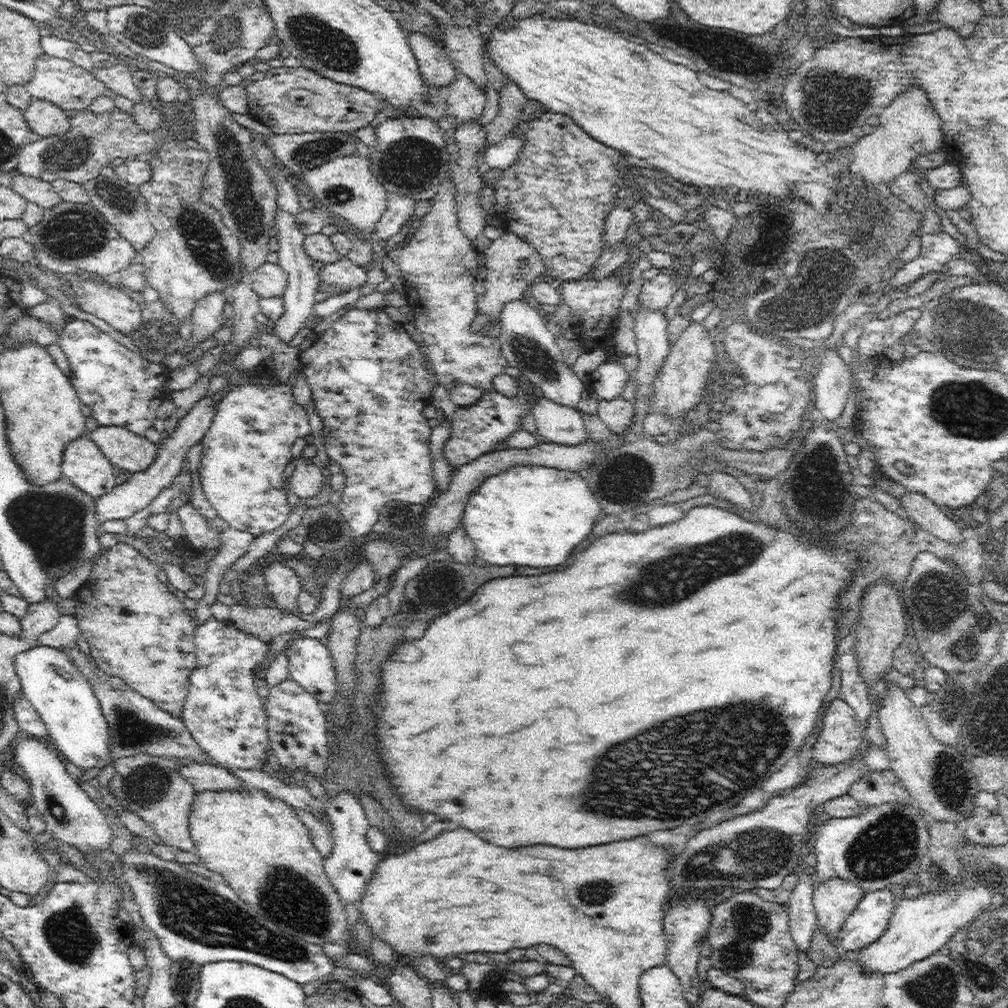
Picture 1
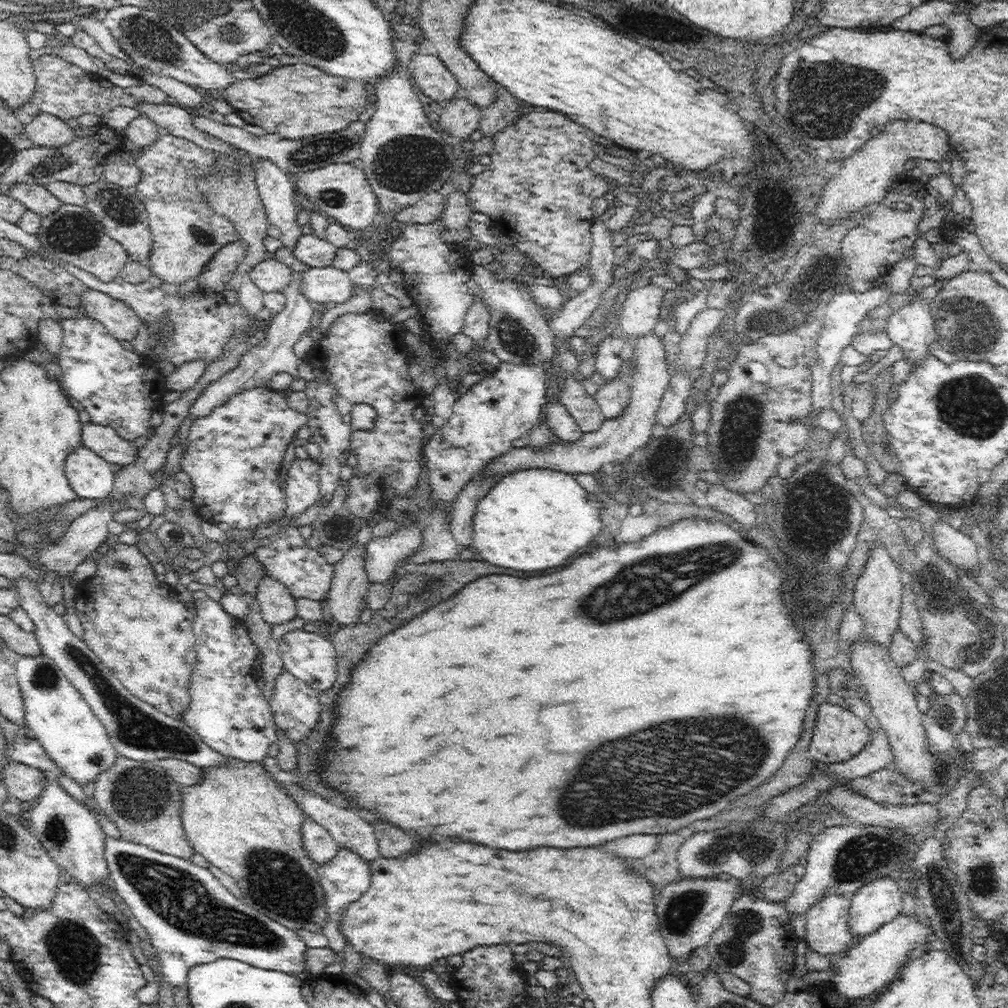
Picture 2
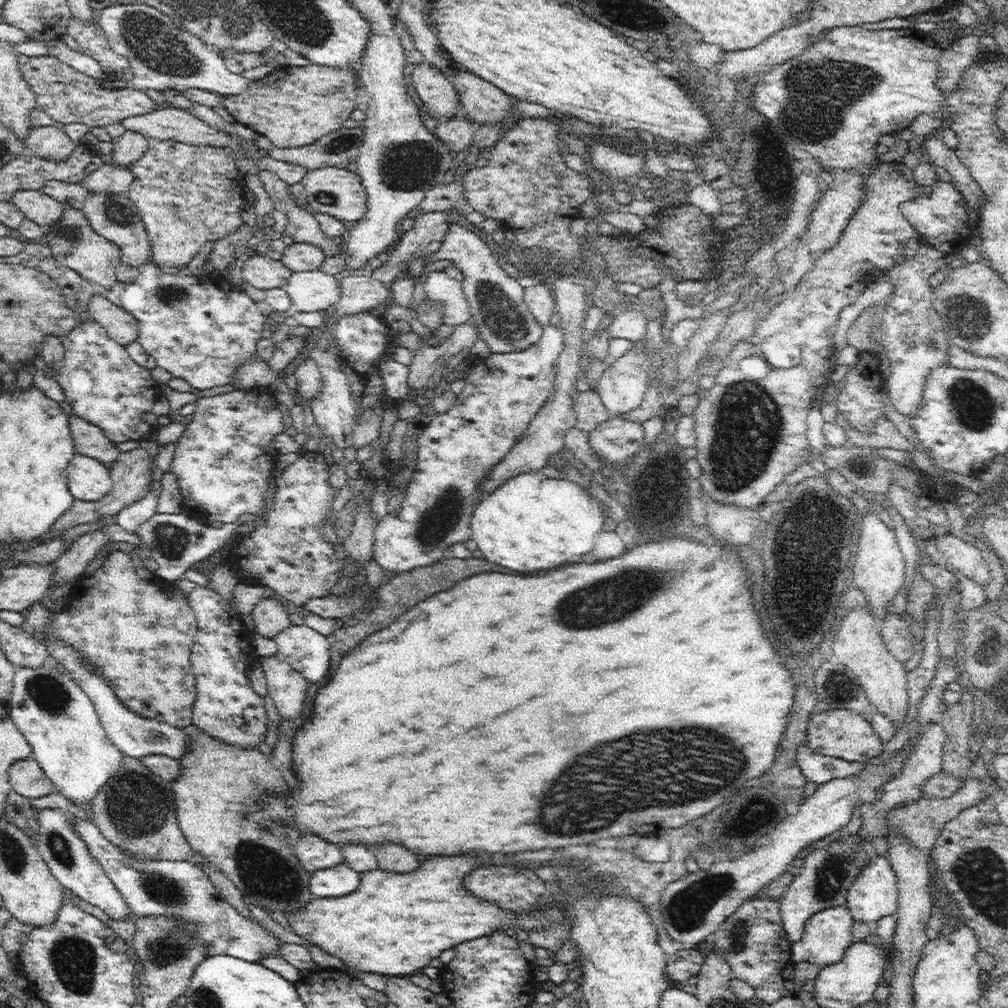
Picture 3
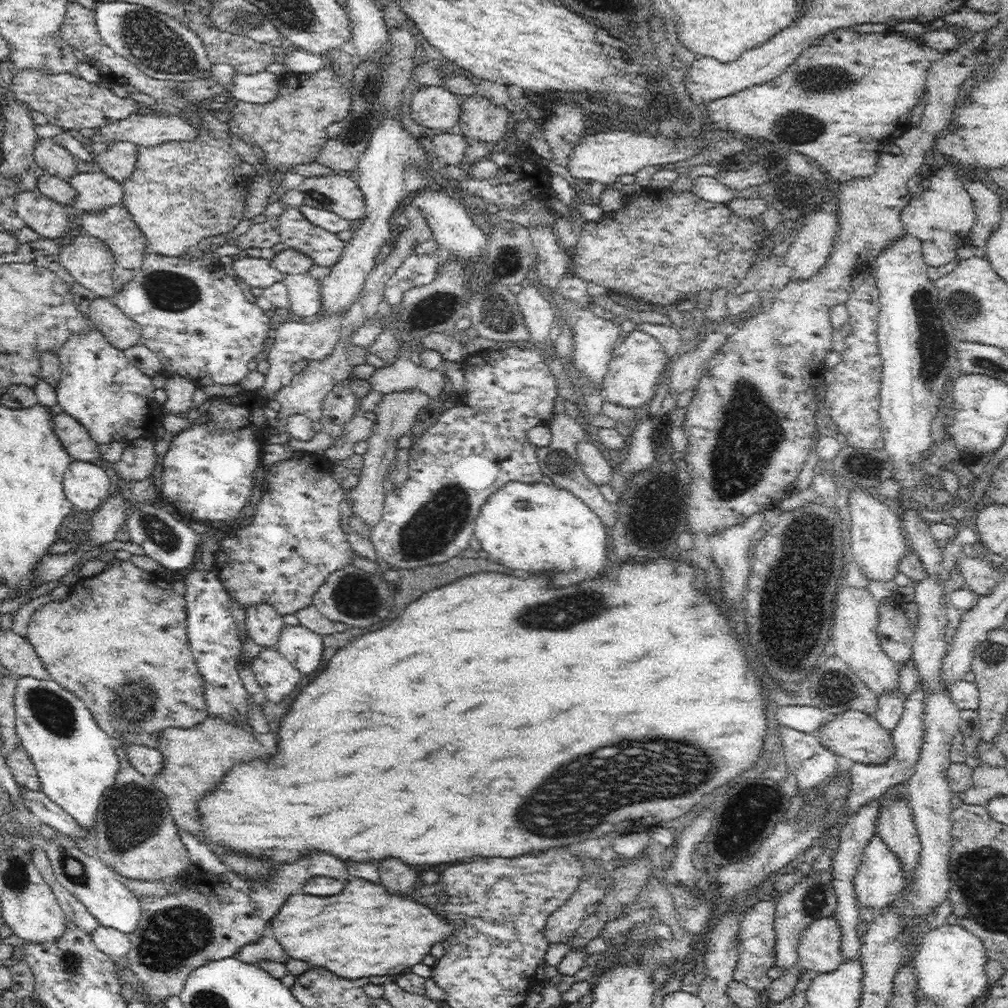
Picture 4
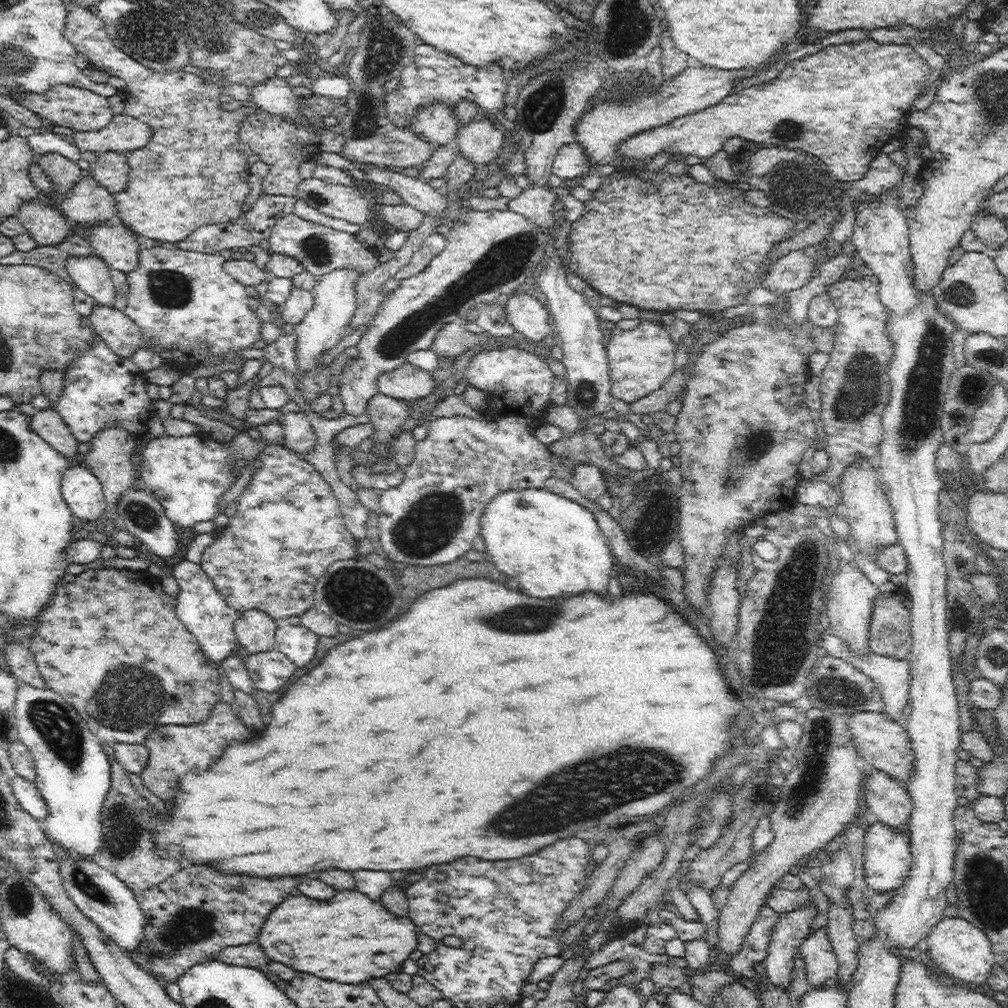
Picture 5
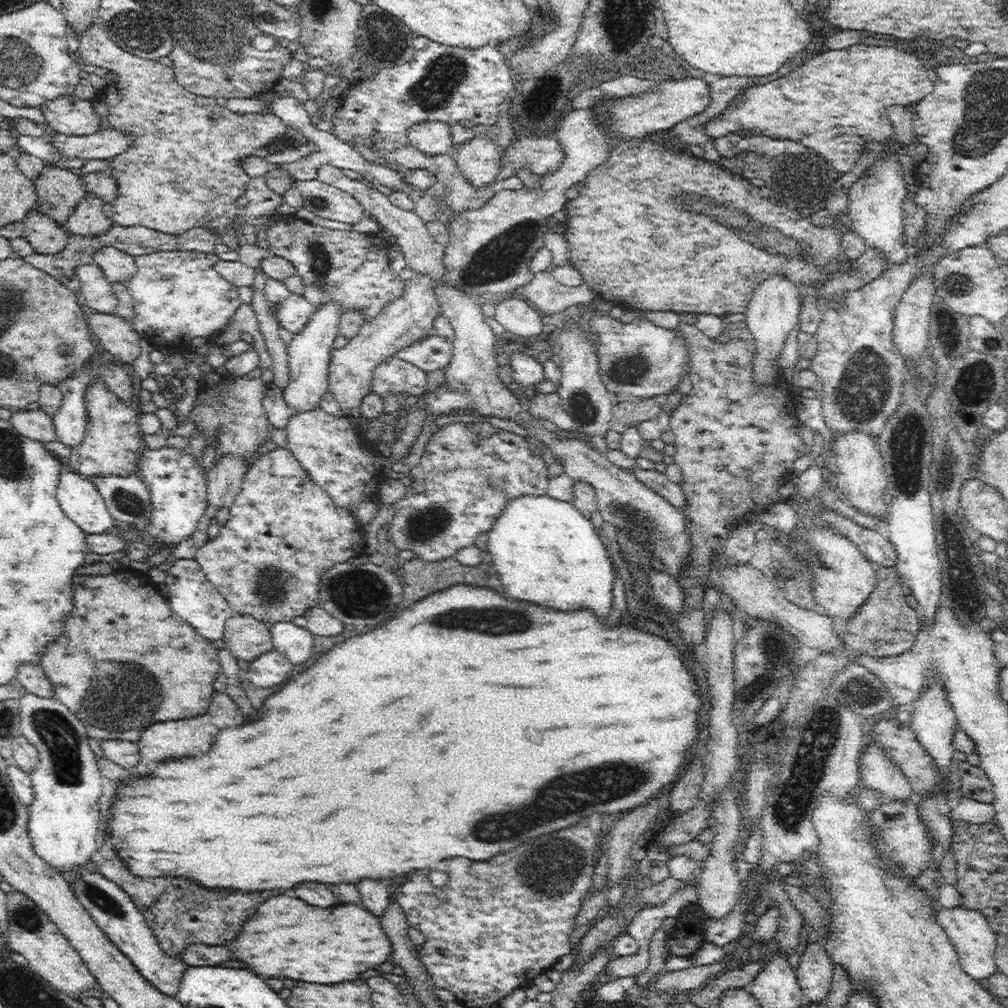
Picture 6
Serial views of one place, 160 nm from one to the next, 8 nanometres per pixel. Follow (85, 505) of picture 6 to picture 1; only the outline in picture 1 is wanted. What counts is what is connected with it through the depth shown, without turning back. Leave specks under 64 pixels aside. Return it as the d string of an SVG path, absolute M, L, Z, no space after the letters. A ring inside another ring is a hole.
M87 435L70 440L63 452L63 478L96 499L115 486L118 471Z

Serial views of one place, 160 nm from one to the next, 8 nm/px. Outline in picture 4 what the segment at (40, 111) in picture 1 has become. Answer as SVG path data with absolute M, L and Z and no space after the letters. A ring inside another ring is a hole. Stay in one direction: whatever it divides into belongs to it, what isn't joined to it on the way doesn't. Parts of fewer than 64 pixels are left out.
M40 137L37 140L34 158L35 164L51 175L69 180L75 174L76 158L53 138Z

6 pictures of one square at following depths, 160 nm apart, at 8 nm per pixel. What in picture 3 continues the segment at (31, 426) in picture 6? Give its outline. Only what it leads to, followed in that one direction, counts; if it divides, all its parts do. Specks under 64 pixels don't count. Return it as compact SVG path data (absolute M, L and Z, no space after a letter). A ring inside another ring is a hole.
M76 415L68 416L70 435L74 439L76 452L94 457L98 461L114 462L118 458L118 448L100 427Z

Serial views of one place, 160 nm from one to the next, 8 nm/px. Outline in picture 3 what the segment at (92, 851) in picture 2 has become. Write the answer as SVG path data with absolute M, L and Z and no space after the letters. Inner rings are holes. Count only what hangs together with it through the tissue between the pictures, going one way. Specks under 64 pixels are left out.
M45 808L37 811L35 826L37 829L37 850L42 859L50 867L52 875L66 890L79 896L82 900L98 906L108 914L109 918L122 920L132 915L130 907L122 898L116 885L106 876L104 869L96 858L90 855L82 837L71 830L70 820L73 814L60 808Z

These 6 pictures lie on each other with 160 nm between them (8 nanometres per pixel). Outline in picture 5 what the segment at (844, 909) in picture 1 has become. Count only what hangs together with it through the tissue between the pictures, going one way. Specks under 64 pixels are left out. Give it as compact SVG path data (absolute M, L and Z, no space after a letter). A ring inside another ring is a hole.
M826 927L812 931L799 946L801 958L805 962L809 982L819 987L834 981L838 970L836 953L828 939Z

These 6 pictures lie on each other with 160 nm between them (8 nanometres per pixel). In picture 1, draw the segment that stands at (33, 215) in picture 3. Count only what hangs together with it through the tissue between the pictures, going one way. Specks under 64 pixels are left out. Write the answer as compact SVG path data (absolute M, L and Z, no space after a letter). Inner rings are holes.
M18 173L11 180L12 190L46 210L61 203L61 196L48 181Z

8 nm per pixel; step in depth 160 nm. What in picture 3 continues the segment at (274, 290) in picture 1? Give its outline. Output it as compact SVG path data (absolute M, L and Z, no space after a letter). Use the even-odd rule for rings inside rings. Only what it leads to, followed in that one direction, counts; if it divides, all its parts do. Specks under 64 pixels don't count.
M266 256L244 258L240 262L244 281L258 289L281 288L293 274L281 260Z

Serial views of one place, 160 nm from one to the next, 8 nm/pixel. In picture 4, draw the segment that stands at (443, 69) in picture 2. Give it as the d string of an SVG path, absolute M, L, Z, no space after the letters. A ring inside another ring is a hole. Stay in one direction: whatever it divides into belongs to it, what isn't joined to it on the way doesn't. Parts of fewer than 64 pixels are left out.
M442 85L419 86L411 101L411 117L421 126L450 132L459 122L461 100Z

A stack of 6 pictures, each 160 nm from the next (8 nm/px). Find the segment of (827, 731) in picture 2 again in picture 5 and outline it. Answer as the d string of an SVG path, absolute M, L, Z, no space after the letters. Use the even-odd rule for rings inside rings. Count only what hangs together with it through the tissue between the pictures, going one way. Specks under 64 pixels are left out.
M866 711L850 715L847 718L847 726L852 731L852 741L862 762L885 772L888 777L896 781L907 783L910 780L914 767L914 751L911 739L898 722L890 719L884 712Z

